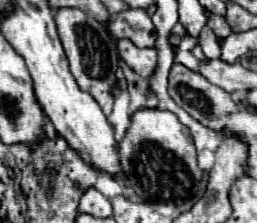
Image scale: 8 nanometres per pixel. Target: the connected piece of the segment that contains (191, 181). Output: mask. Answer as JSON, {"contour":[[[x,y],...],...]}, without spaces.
{"contour":[[[158,108],[138,110],[118,146],[122,172],[144,202],[172,202],[176,206],[188,206],[200,198],[202,172],[196,164],[194,140],[172,112]]]}

